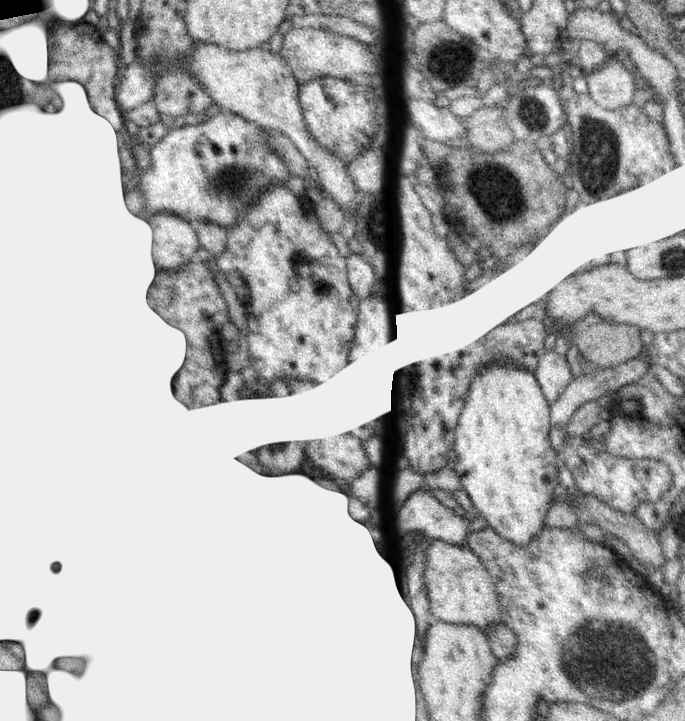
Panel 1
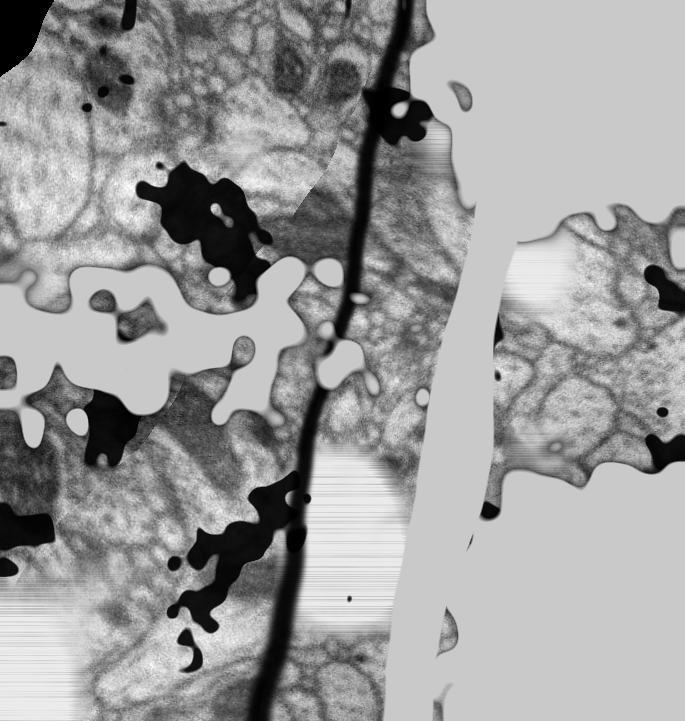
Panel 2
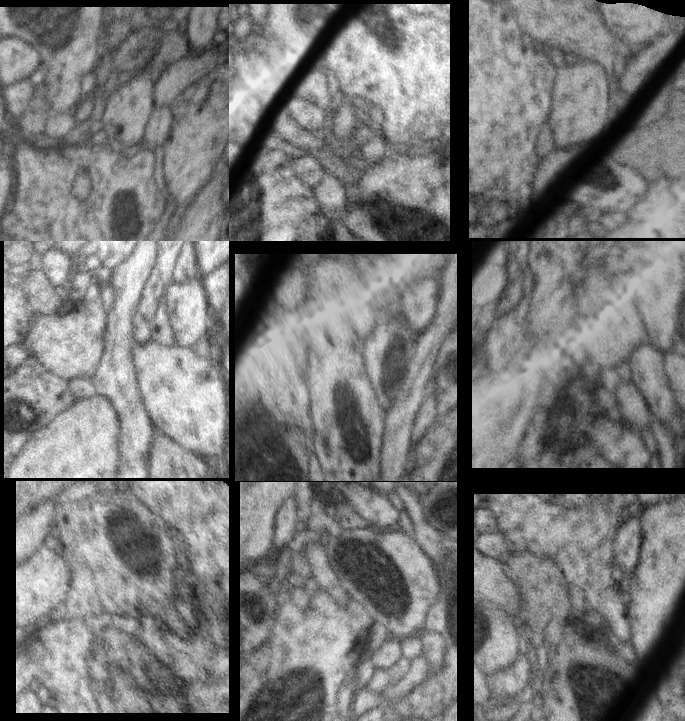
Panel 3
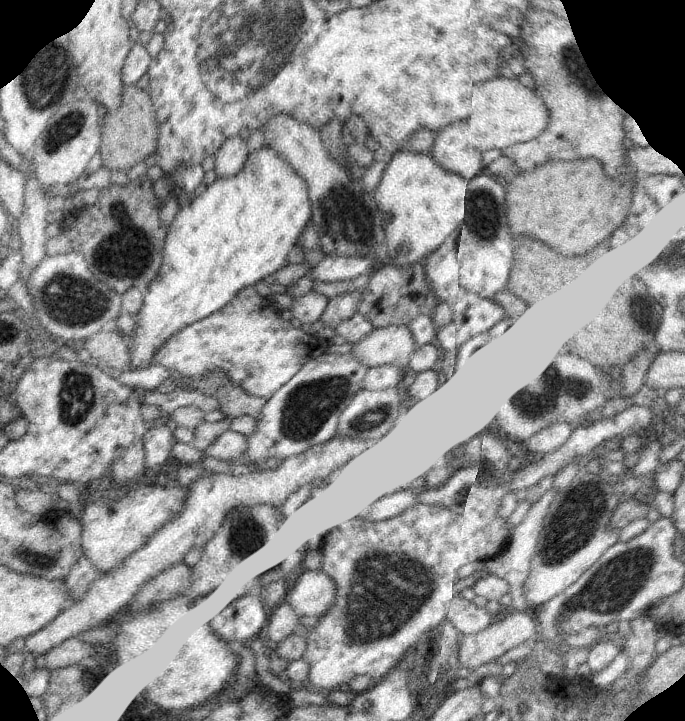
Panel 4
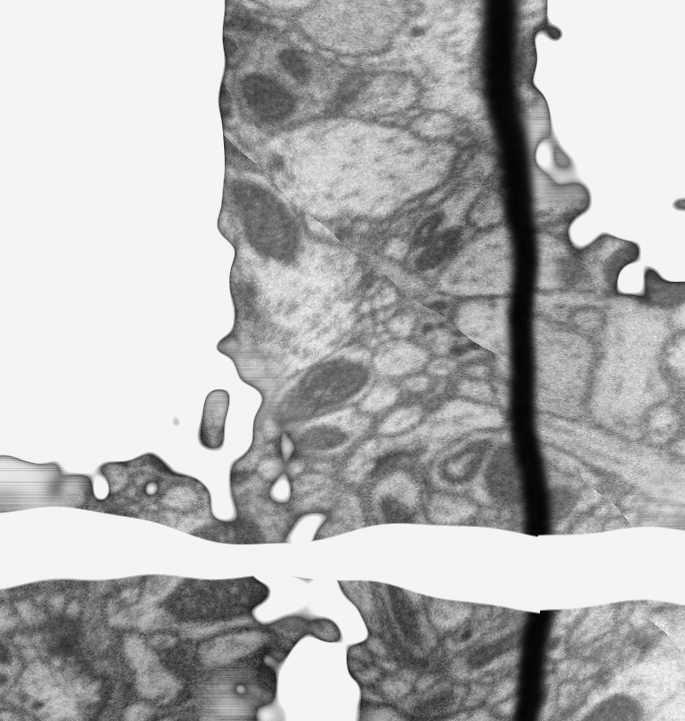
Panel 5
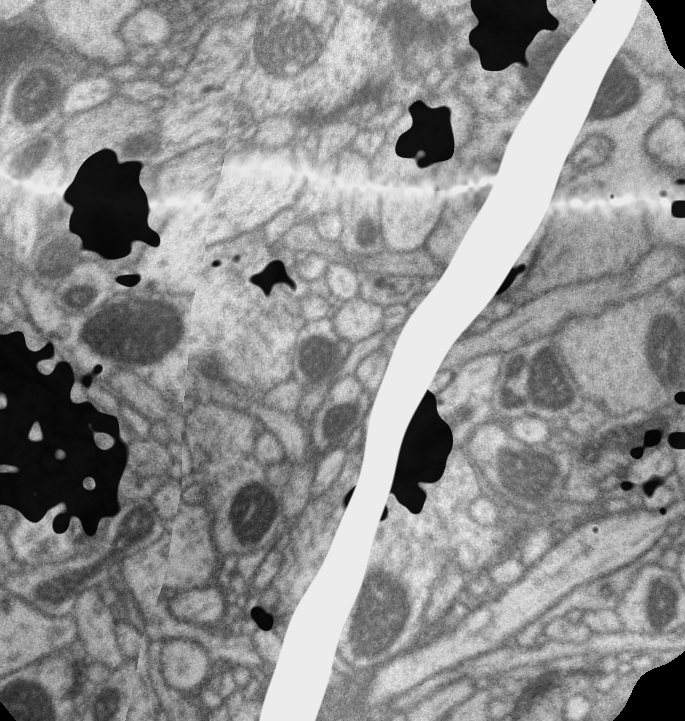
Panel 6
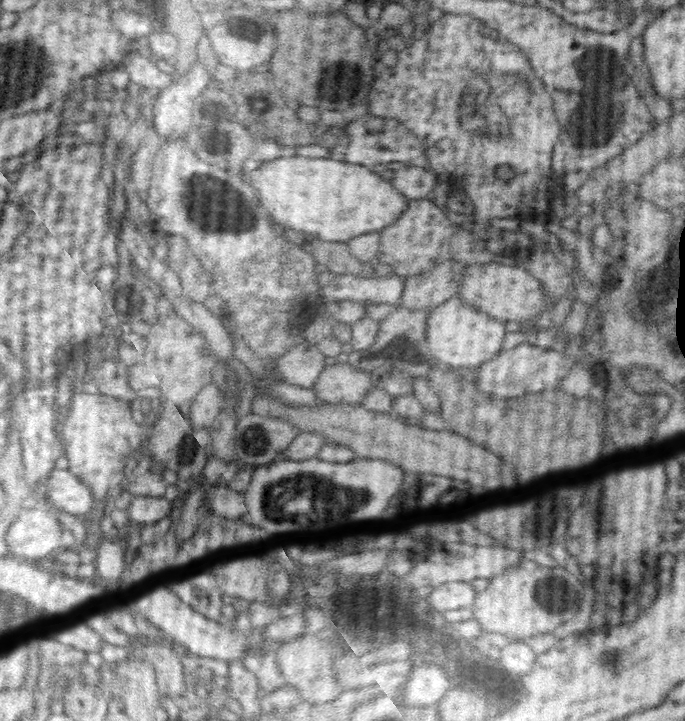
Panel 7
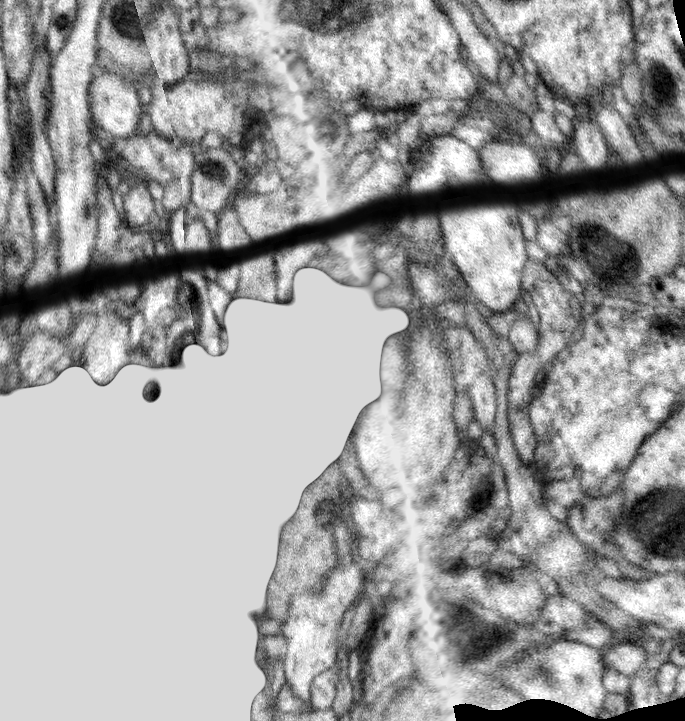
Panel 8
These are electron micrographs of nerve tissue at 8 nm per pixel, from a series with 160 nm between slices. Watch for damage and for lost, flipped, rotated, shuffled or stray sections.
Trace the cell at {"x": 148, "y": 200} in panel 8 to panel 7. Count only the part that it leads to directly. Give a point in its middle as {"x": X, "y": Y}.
{"x": 112, "y": 564}

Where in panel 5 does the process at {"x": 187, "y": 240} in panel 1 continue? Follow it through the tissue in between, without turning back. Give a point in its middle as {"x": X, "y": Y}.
{"x": 181, "y": 498}

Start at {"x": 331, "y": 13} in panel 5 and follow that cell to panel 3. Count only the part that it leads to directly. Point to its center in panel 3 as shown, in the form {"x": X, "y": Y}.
{"x": 540, "y": 579}

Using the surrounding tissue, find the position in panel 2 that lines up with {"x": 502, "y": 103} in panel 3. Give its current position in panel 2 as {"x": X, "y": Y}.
{"x": 674, "y": 396}

